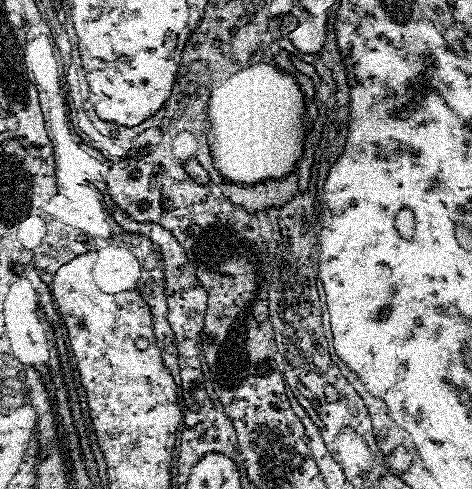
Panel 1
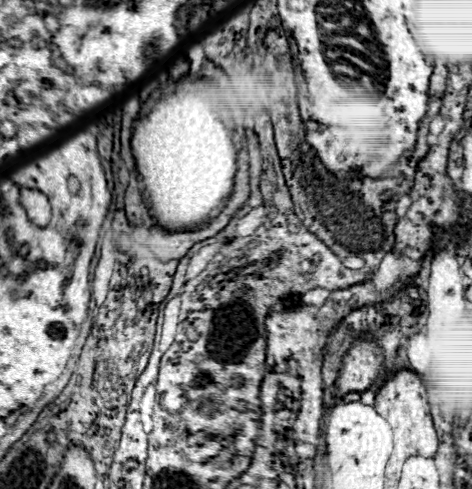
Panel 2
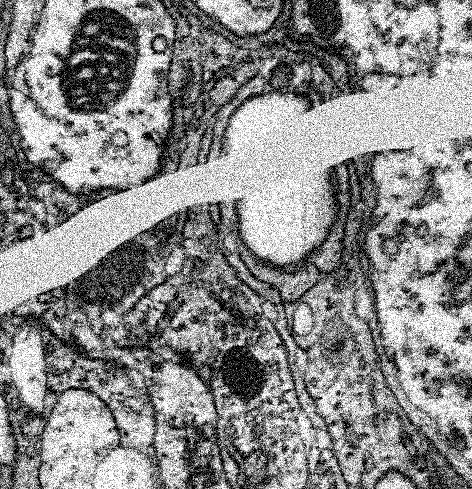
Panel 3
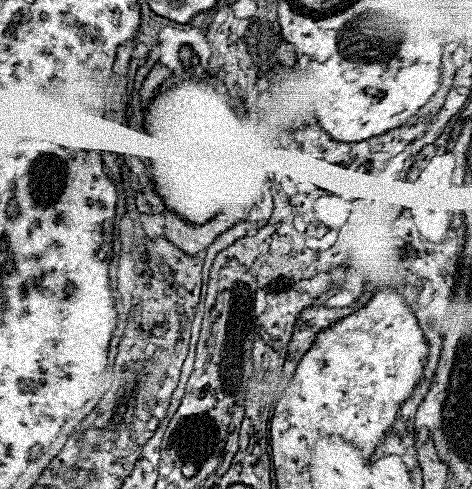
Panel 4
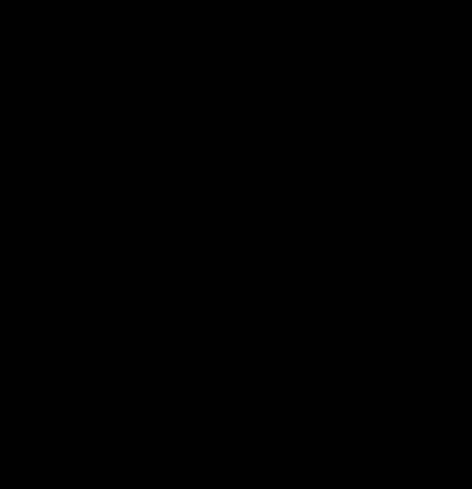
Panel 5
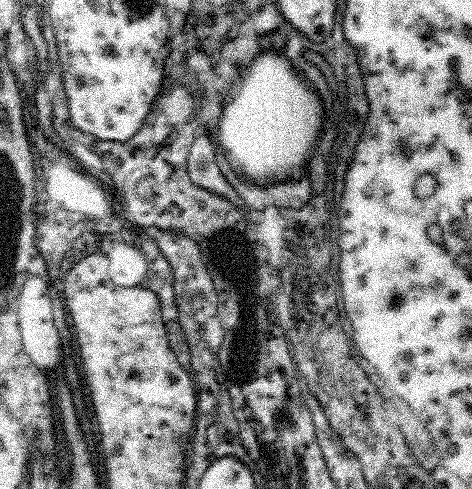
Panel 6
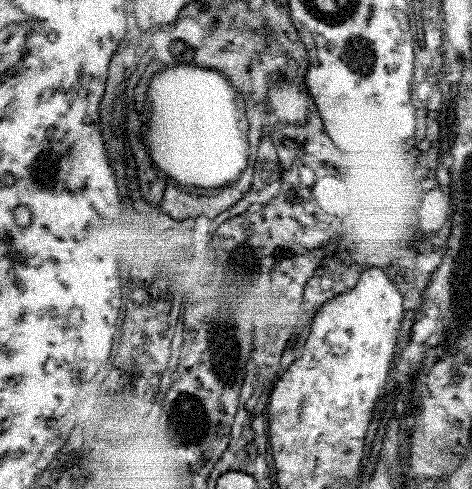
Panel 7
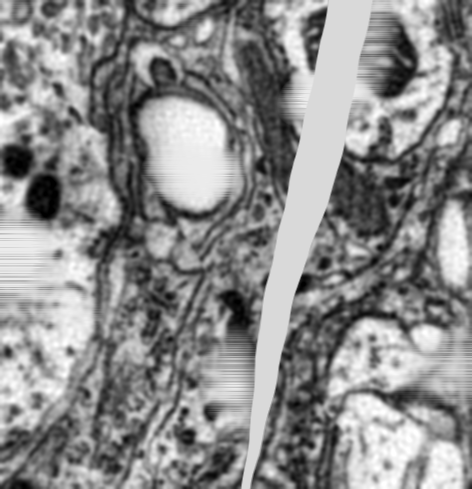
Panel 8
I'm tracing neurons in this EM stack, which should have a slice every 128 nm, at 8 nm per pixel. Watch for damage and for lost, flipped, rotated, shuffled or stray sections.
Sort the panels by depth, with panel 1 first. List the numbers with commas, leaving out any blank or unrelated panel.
1, 6, 7, 4, 8, 2, 3

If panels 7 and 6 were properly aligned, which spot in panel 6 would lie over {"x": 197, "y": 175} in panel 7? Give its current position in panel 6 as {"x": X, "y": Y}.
{"x": 276, "y": 175}

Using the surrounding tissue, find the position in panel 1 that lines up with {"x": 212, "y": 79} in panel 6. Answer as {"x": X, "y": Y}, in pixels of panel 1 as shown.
{"x": 226, "y": 70}

